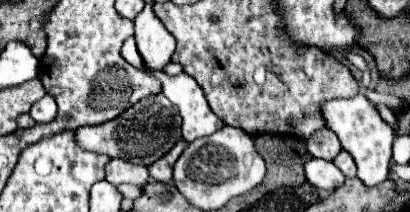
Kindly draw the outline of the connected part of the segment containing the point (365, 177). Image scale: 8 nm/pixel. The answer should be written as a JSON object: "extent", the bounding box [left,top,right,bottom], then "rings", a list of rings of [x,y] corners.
{"extent":[324,94,394,186],"rings":[[[362,94],[354,98],[334,98],[326,100],[324,116],[326,126],[334,130],[342,142],[344,150],[352,152],[352,158],[358,166],[358,178],[366,186],[376,186],[388,178],[388,168],[392,162],[392,140],[394,140],[394,129],[386,123],[378,113],[376,107]]]}

